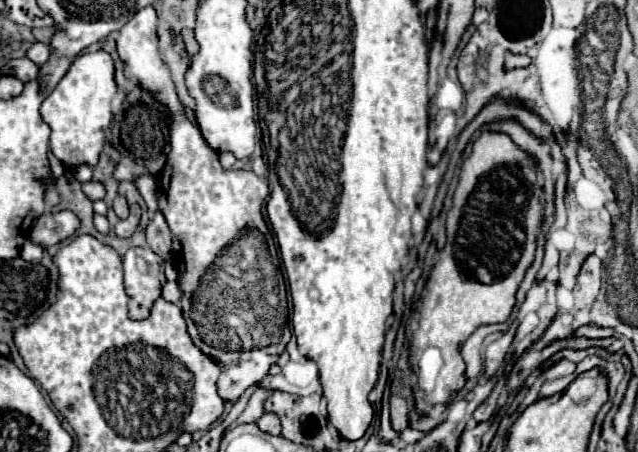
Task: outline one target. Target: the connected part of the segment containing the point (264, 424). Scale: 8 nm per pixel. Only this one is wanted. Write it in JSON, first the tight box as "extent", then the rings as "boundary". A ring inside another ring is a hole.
{"extent":[256,413,280,435],"boundary":[[[264,413],[258,421],[256,421],[256,425],[262,429],[262,431],[268,431],[268,433],[272,433],[272,435],[280,435],[280,419],[278,419],[278,415],[276,413]]]}

